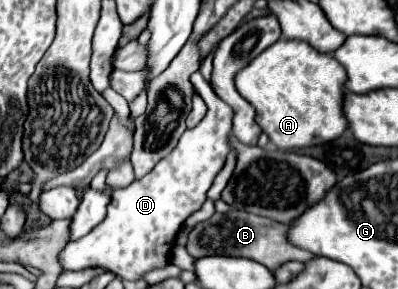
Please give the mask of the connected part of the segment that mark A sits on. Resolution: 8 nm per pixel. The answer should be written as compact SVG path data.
M276 41L236 75L236 89L256 109L256 123L270 137L270 143L282 151L324 145L348 131L350 123L342 113L344 83L346 73L342 65L332 55L314 51L306 41Z

